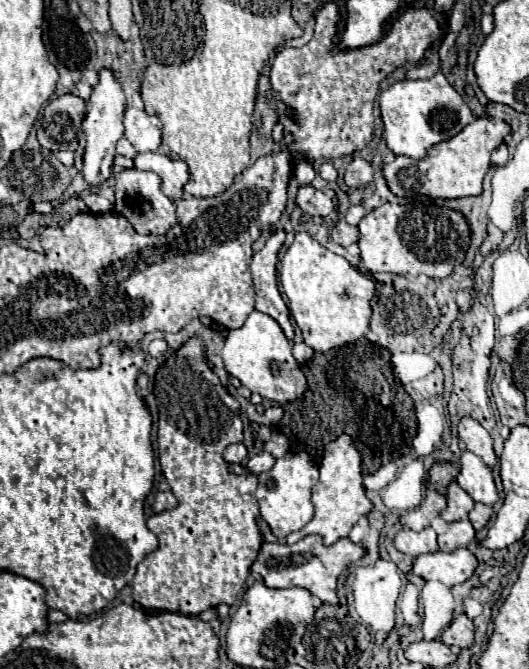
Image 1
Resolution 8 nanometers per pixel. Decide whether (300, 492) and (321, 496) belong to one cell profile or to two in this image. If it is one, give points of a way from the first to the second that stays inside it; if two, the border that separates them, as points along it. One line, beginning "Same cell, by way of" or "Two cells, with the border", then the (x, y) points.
Two cells, with the border (284, 542), (284, 539), (289, 534), (301, 531), (313, 519), (314, 504), (312, 503), (311, 496), (314, 485), (317, 485), (319, 481), (318, 465)

